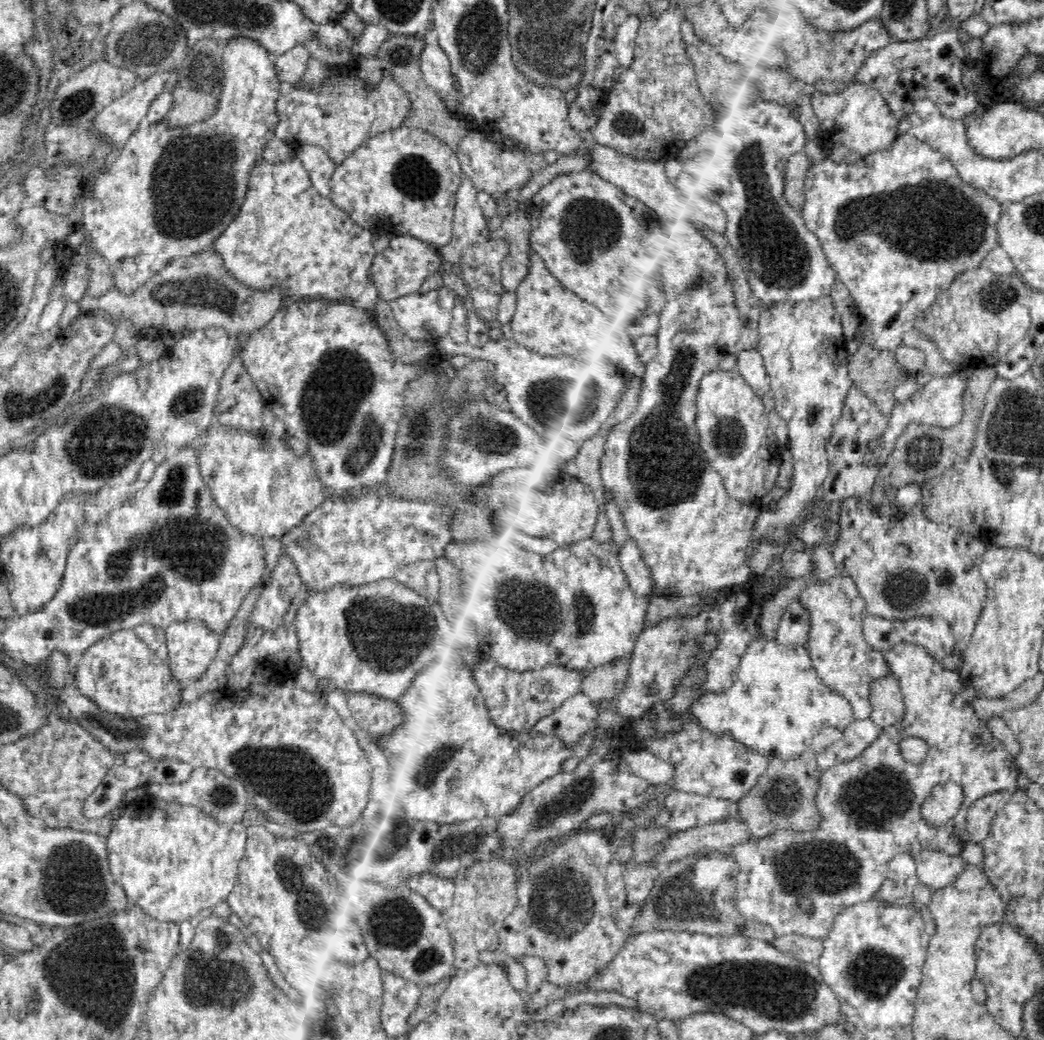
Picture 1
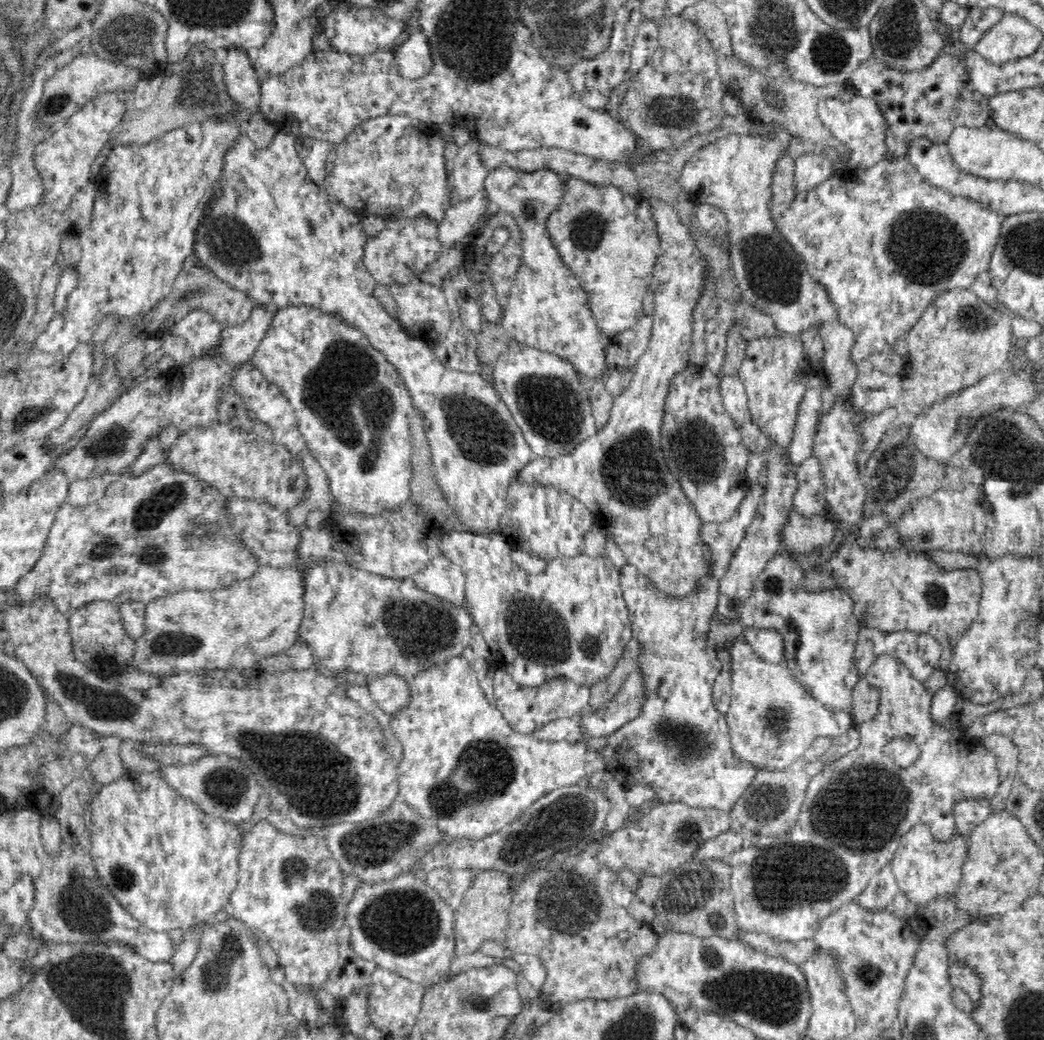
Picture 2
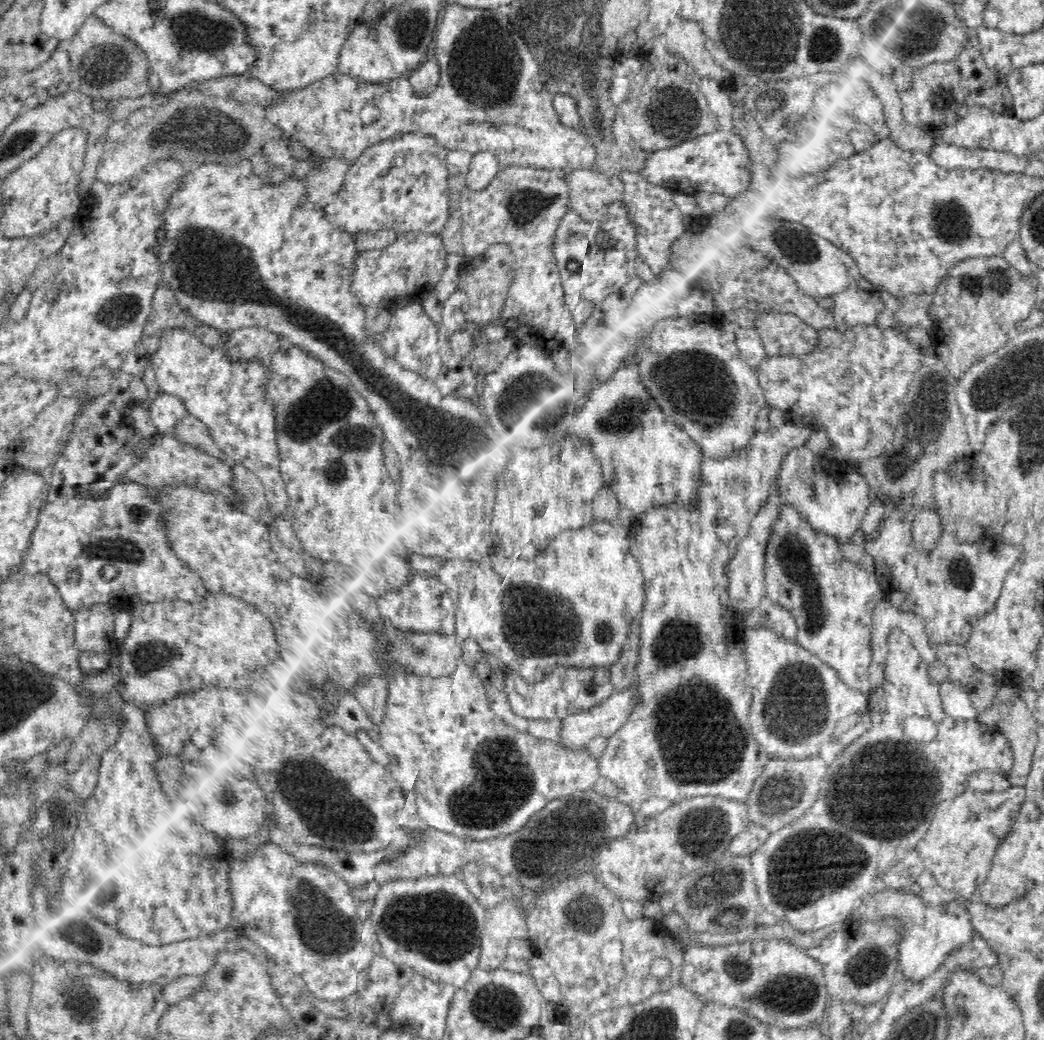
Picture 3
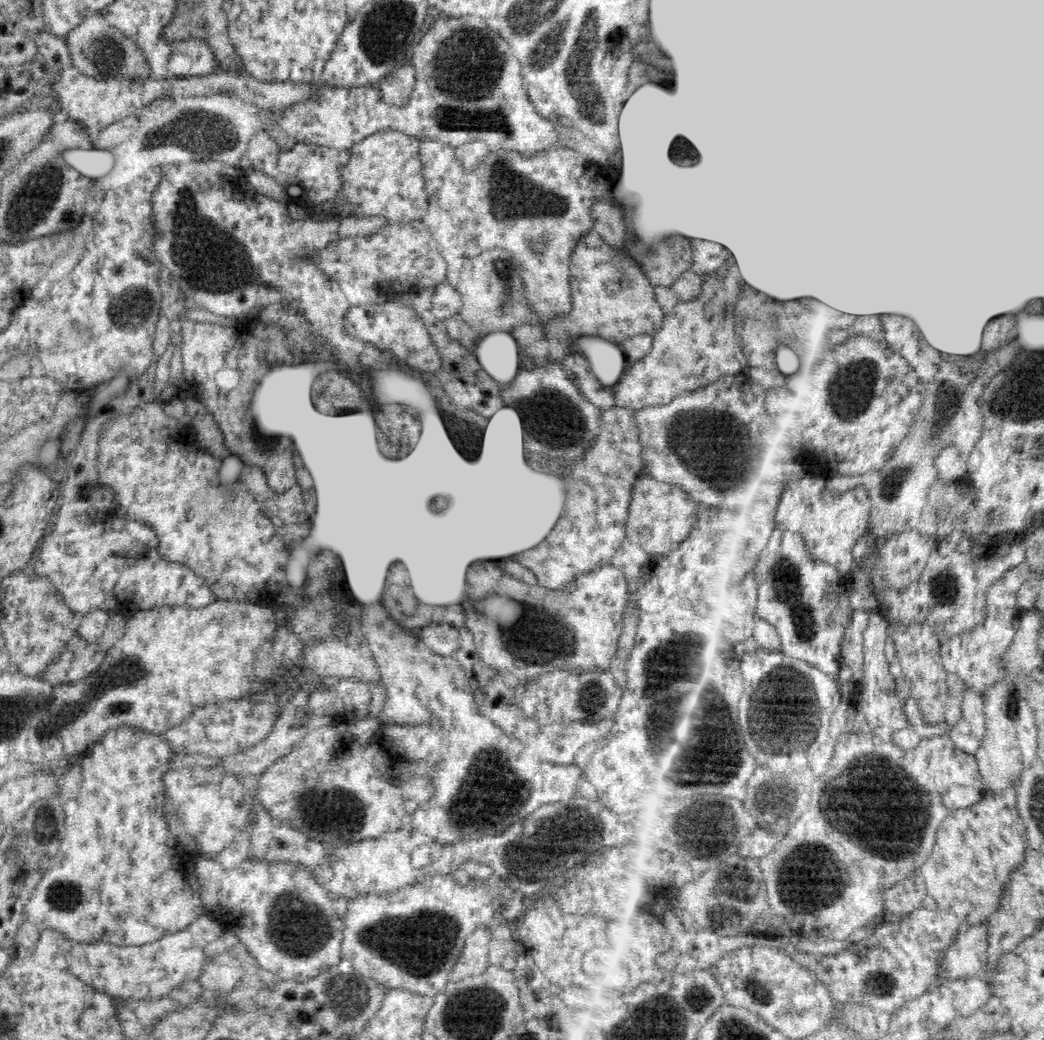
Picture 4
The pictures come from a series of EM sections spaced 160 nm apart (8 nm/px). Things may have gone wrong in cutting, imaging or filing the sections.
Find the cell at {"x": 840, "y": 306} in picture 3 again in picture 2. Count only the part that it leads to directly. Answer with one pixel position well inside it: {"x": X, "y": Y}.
{"x": 839, "y": 371}

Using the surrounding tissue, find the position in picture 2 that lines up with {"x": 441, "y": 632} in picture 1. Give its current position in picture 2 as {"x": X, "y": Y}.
{"x": 462, "y": 632}

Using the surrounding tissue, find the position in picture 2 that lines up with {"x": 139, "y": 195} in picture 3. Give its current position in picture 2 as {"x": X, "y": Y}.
{"x": 154, "y": 171}

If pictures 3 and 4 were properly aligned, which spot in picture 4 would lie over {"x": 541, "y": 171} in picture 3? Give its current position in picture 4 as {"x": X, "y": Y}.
{"x": 533, "y": 165}

